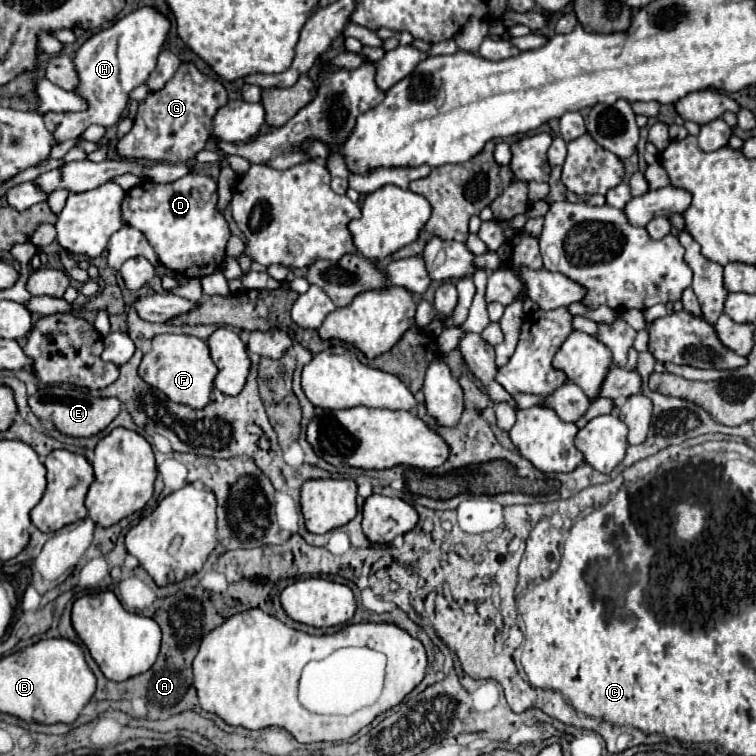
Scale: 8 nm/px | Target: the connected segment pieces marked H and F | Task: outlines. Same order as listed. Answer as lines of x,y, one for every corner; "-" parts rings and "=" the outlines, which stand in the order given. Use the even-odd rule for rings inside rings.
143,6
125,18
117,20
111,28
97,32
91,36
77,52
75,66
79,74
79,88
77,92
87,98
89,108
85,112
47,112
43,114
47,130
59,140
73,140
79,138
87,126
101,124
113,126
119,122
123,108
129,102
129,92
143,84
151,70
155,70
157,56
169,36
171,20
159,12
155,6
-
117,42
117,46
115,46
=
159,334
153,338
151,350
143,356
139,376
153,388
169,396
169,400
187,404
191,408
203,408
211,404
211,392
215,386
217,366
211,362
207,342
187,334

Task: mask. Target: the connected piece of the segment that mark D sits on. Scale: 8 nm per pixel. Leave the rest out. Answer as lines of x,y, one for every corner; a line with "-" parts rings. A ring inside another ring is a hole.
187,174
171,184
141,182
131,188
123,200
123,220
147,236
165,268
187,278
201,278
221,266
231,236
215,204
217,182
205,174

